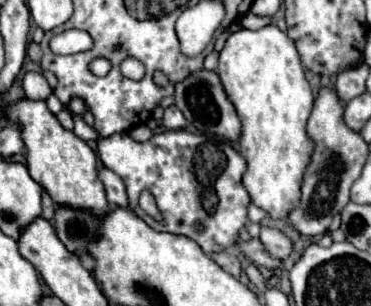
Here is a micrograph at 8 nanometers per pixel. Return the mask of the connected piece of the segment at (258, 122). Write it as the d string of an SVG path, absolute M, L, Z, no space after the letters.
M265 26L261 30L239 30L231 34L225 42L225 48L219 54L217 74L221 76L223 88L233 102L239 118L241 118L241 138L239 152L247 160L247 170L243 174L243 186L251 196L251 202L263 208L271 218L287 220L289 210L297 206L301 200L301 182L305 170L309 166L309 158L313 154L313 140L307 136L307 120L313 108L313 92L305 78L305 70L301 66L295 44L289 40L285 32L277 26Z

